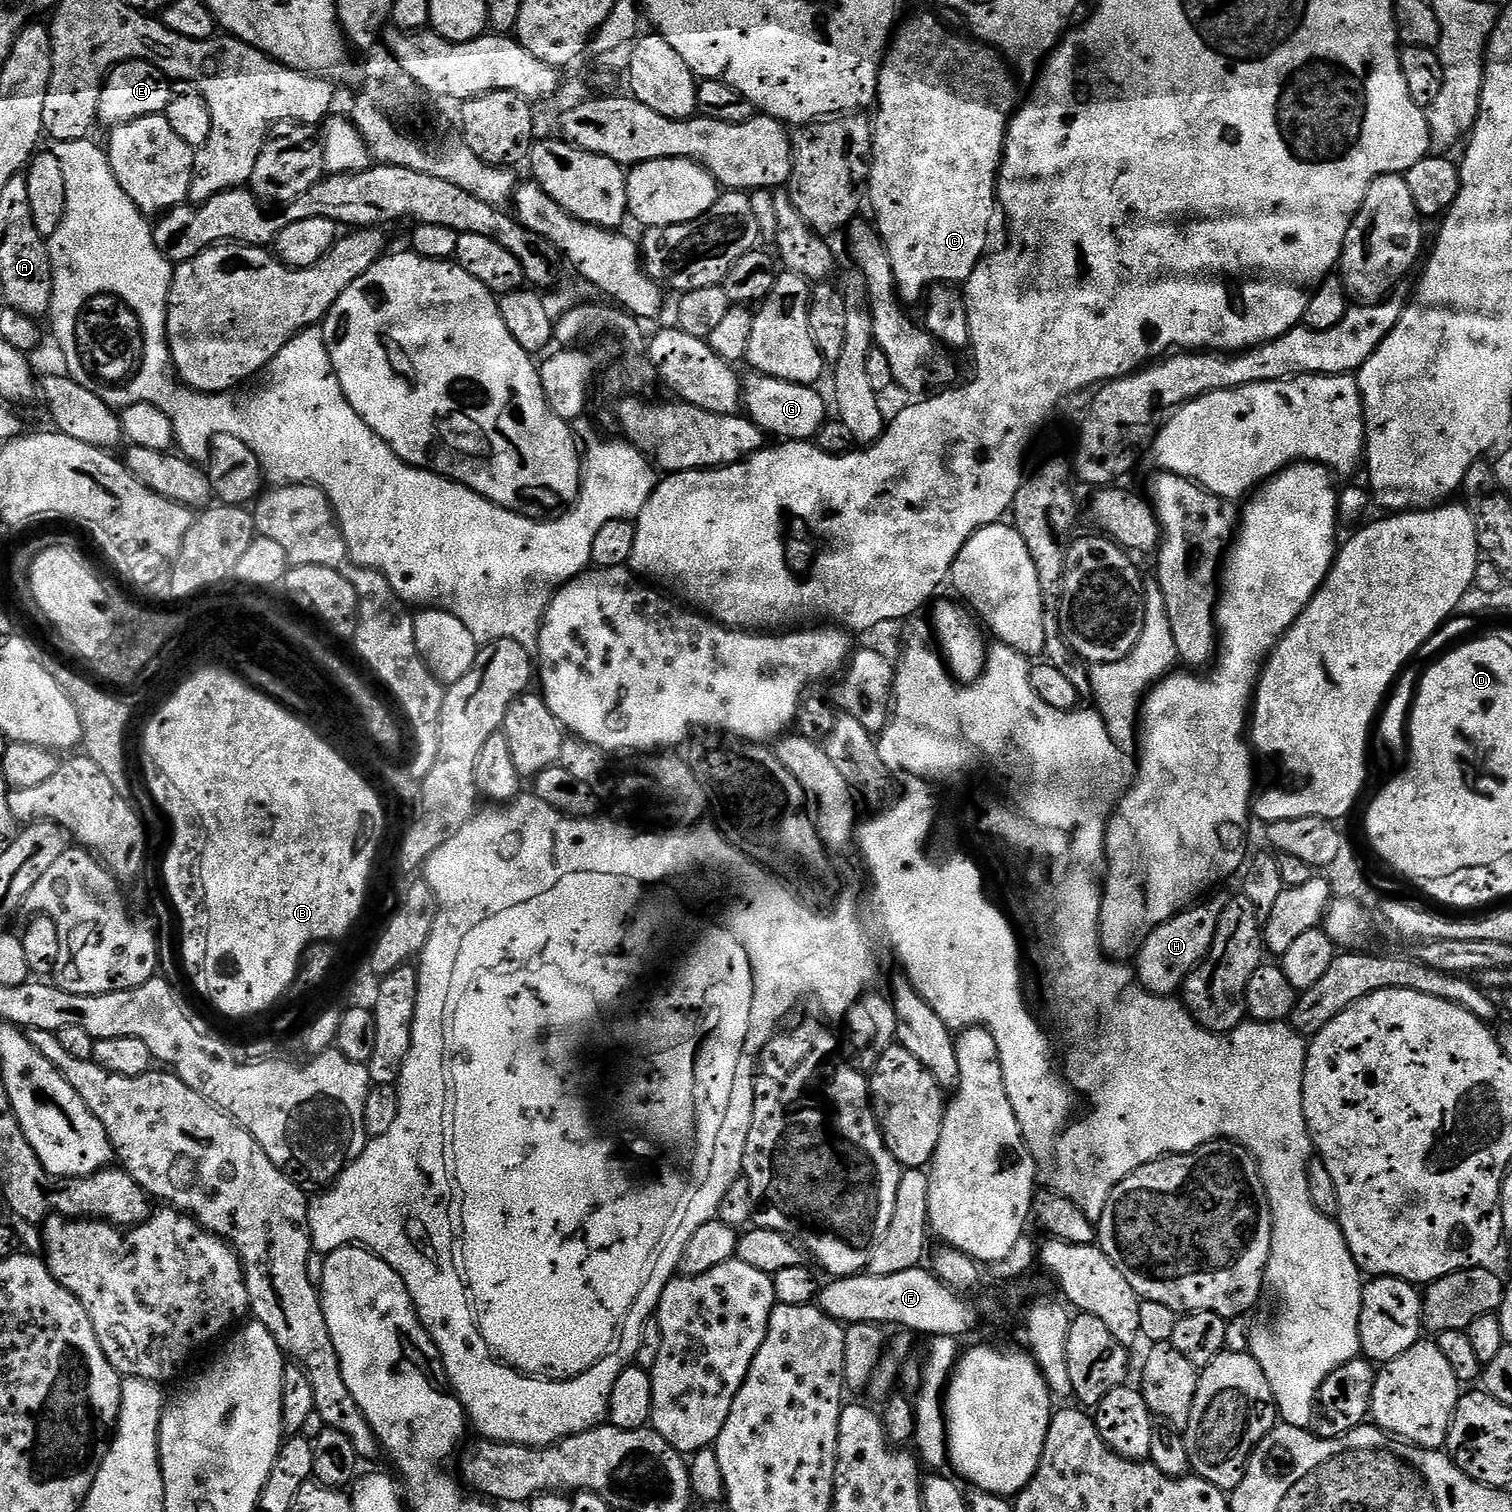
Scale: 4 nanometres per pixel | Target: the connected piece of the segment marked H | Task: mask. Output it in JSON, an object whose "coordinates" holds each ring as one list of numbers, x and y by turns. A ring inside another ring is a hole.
{"coordinates":[[1225,901,1204,903,1197,902,1174,918,1162,922,1162,926,1154,929,1142,942,1140,951,1134,957,1134,971,1136,979,1150,994,1175,997,1183,989,1188,975,1207,958,1216,937,1220,915,1224,913]]}

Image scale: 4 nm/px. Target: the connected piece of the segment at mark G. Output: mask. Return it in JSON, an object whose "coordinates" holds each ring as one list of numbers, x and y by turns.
{"coordinates":[[748,374,742,380,742,404,747,415,769,437,780,436,784,442,808,442,820,433,830,413,815,387,778,378]]}

